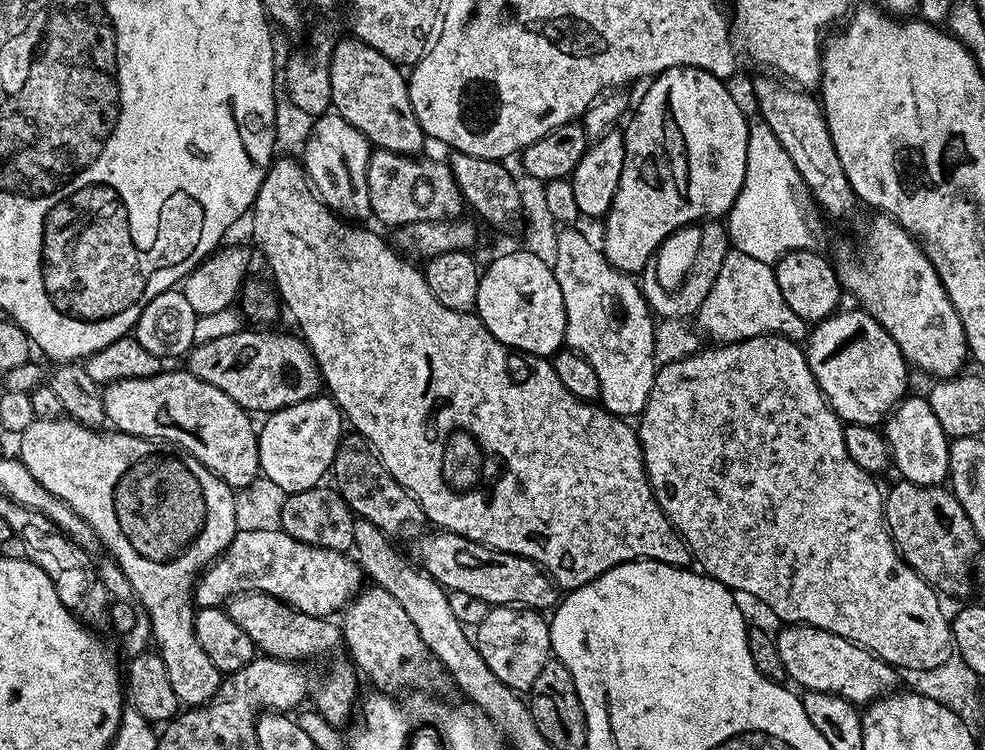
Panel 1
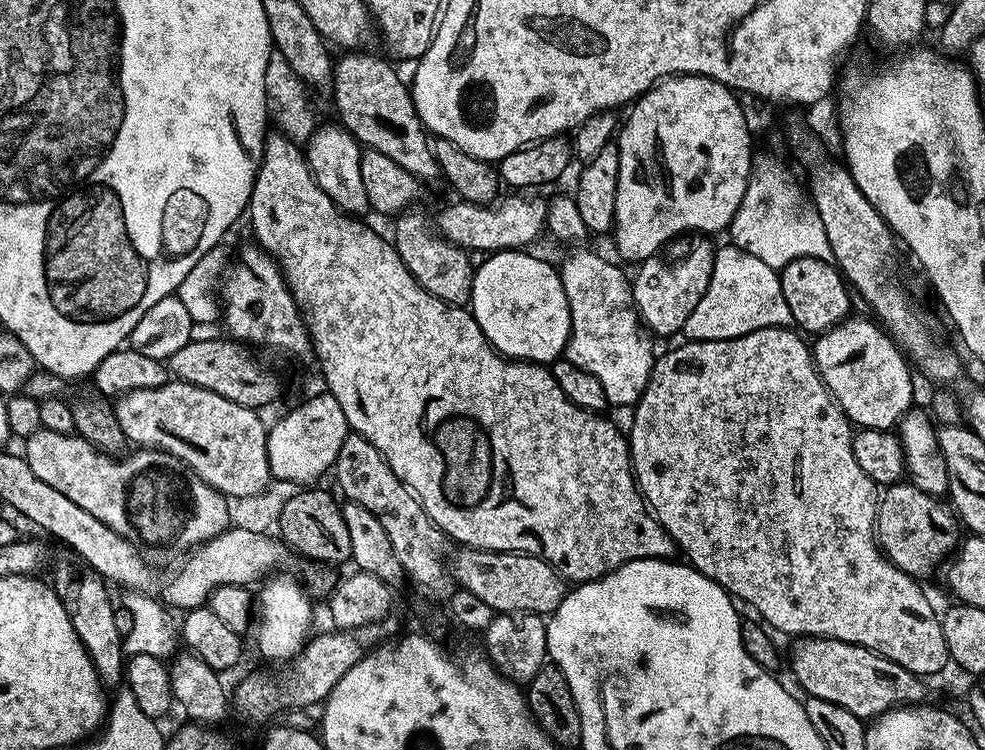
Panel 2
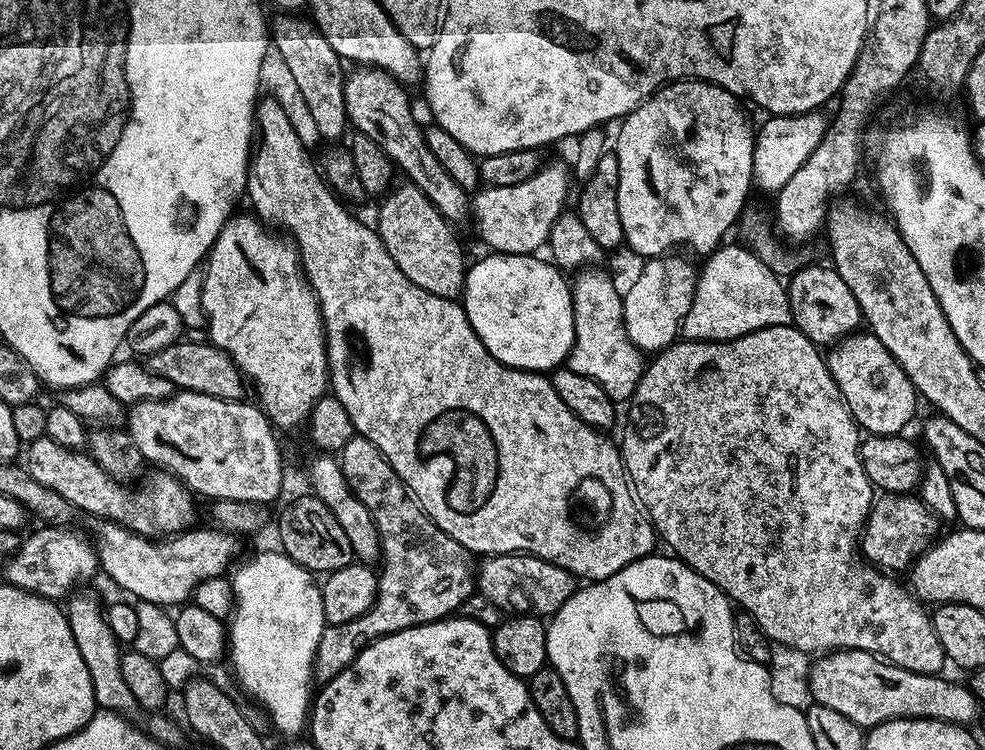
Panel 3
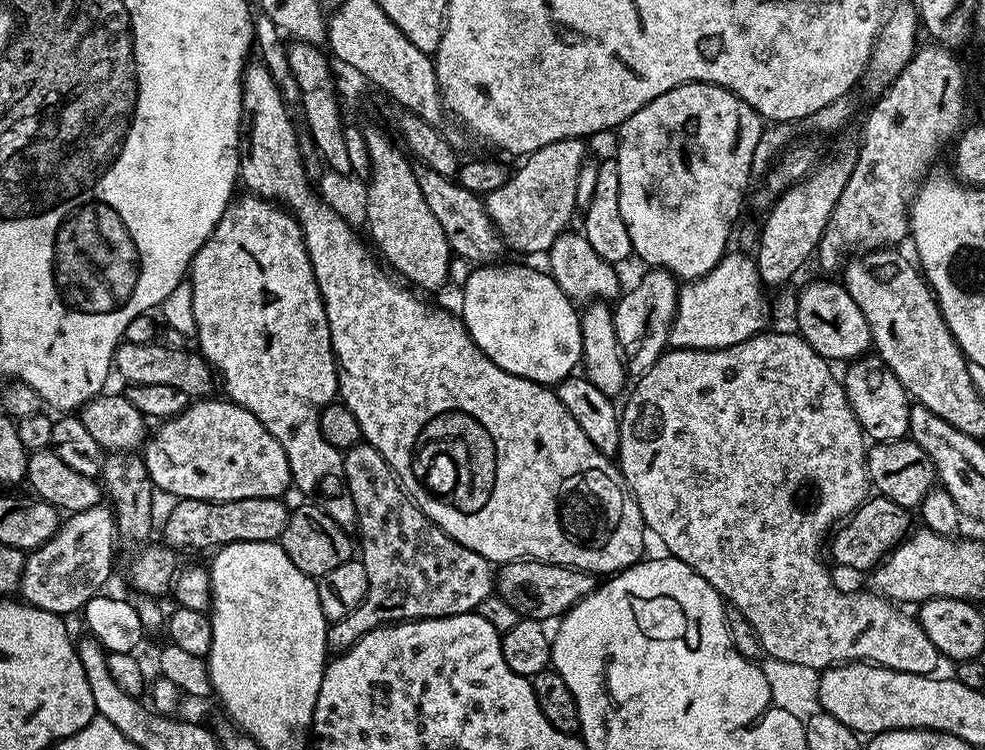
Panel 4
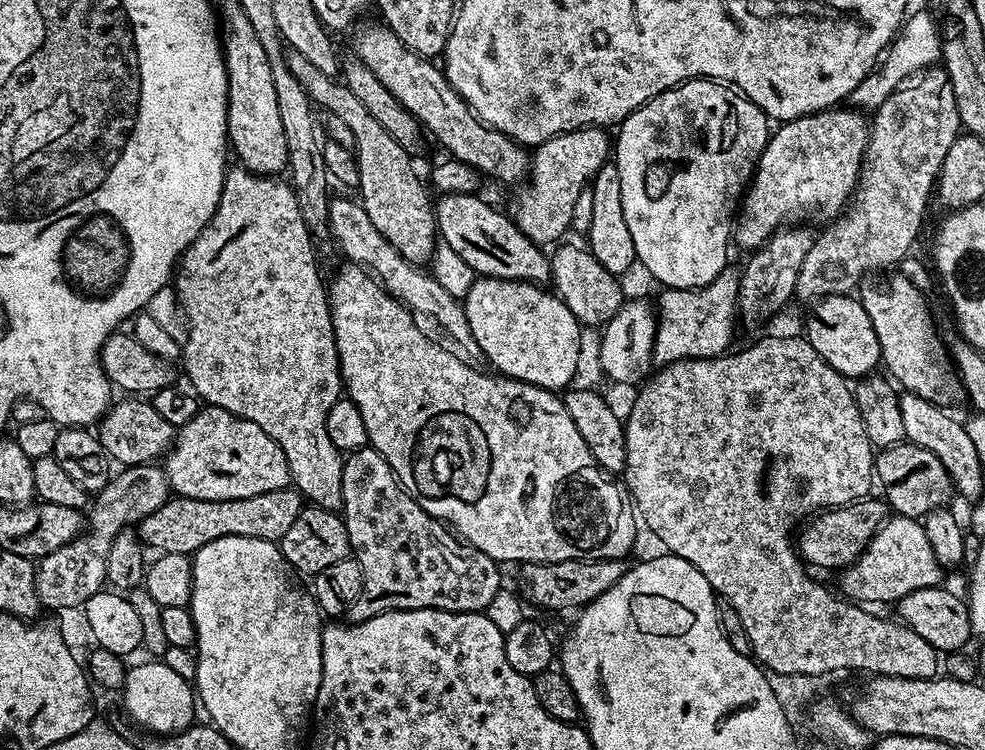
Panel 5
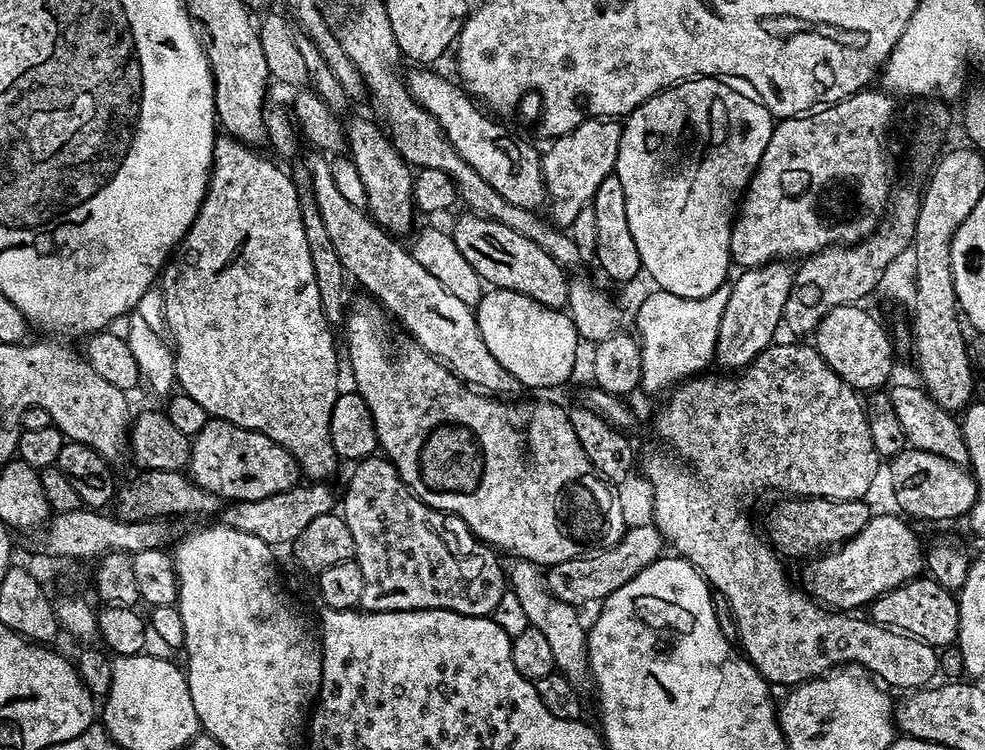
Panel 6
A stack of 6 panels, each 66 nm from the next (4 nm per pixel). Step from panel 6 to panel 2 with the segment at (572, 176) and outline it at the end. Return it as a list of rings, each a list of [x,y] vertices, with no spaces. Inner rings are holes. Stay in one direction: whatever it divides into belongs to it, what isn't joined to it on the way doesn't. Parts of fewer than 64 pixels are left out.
[[[508,194],[497,195],[496,199],[486,204],[472,204],[469,200],[457,199],[456,204],[448,204],[434,216],[434,228],[451,244],[467,250],[469,253],[506,252],[524,250],[528,243],[539,232],[543,233],[548,218],[548,200],[540,194]]]

